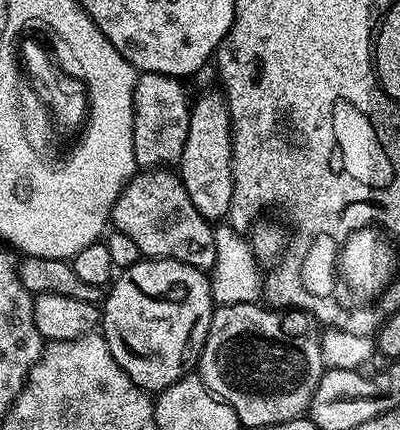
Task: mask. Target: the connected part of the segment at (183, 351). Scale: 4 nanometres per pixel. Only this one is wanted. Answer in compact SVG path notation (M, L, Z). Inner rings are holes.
M145 258L114 277L101 310L99 330L107 340L107 348L111 348L111 356L115 356L119 368L131 376L133 383L143 391L160 392L184 378L200 363L214 309L206 271L170 258Z

